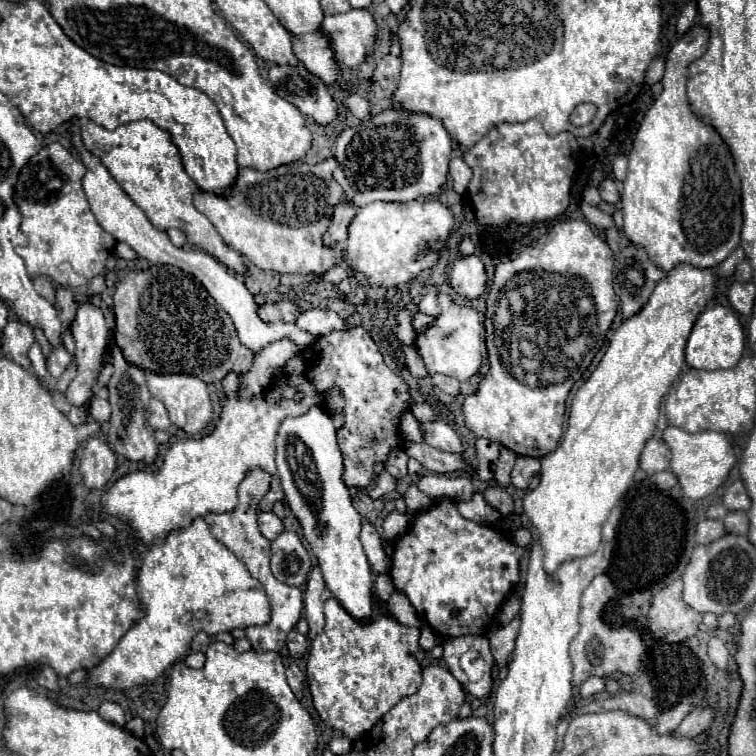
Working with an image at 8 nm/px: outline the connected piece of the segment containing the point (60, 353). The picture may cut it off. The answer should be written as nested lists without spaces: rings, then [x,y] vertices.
[[[65,348],[51,350],[51,354],[47,358],[47,370],[53,378],[59,378],[69,364],[71,364],[71,354]]]

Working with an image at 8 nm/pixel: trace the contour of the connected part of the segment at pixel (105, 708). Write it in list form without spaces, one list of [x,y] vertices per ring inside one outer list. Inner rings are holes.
[[[103,702],[101,704],[101,716],[117,726],[125,726],[125,718],[123,718],[123,710],[119,704],[115,702]]]

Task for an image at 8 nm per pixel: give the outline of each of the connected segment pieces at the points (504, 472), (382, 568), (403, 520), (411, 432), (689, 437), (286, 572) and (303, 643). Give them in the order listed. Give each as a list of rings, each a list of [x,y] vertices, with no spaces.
[[[501,448],[499,462],[495,466],[495,476],[493,476],[493,480],[497,482],[497,486],[501,486],[501,488],[509,486],[509,482],[511,482],[511,470],[513,470],[515,460],[517,460],[517,454],[513,450]]]
[[[363,524],[359,536],[361,536],[363,550],[365,550],[365,554],[369,558],[369,564],[373,566],[373,570],[379,572],[379,574],[387,574],[391,562],[385,556],[385,546],[381,544],[381,538],[375,532],[375,528],[371,524]]]
[[[391,512],[383,530],[385,530],[385,534],[401,534],[401,532],[407,532],[407,526],[409,526],[409,520],[405,514],[401,514],[401,518],[399,518],[397,512]]]
[[[411,410],[403,412],[403,416],[401,416],[401,430],[403,430],[403,436],[405,436],[409,442],[421,442],[421,440],[423,440],[421,424],[419,424],[417,418],[411,414]]]
[[[667,426],[663,432],[663,440],[671,448],[671,454],[673,454],[671,470],[677,474],[681,492],[687,498],[697,500],[697,498],[705,498],[711,492],[715,492],[727,480],[727,476],[735,464],[733,444],[731,444],[729,436],[723,432],[689,434],[689,432],[683,432],[681,428]]]
[[[281,532],[271,542],[271,570],[289,586],[303,586],[311,570],[311,558],[295,532]]]
[[[291,630],[289,636],[287,636],[287,650],[293,658],[301,658],[309,648],[309,642],[303,634],[299,634],[297,630]]]

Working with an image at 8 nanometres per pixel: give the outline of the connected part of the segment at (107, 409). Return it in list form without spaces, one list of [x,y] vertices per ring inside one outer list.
[[[95,398],[91,404],[89,404],[89,414],[93,416],[95,422],[107,422],[109,416],[111,416],[111,406],[107,400],[103,398]]]

